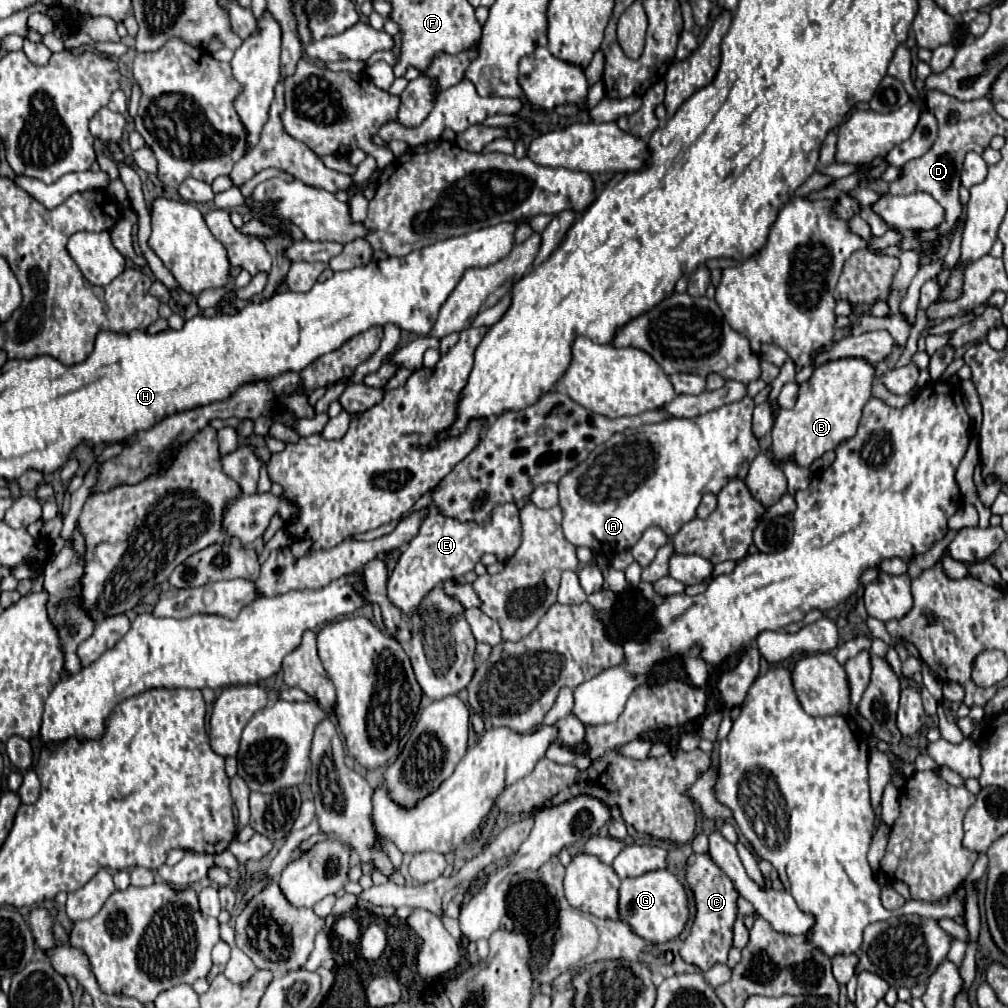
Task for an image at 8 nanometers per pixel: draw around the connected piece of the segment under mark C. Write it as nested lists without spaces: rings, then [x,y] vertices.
[[[692,854],[686,862],[686,884],[692,890],[696,916],[690,934],[682,942],[680,956],[684,962],[698,966],[702,972],[710,970],[718,962],[726,962],[728,950],[732,948],[732,932],[738,916],[738,890],[734,882],[716,866],[710,854]]]

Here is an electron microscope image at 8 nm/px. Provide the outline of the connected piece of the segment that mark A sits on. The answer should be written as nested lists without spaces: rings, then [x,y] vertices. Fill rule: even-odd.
[[[750,396],[740,402],[726,404],[698,418],[666,418],[656,424],[644,424],[636,430],[614,434],[608,442],[596,446],[590,456],[574,470],[564,474],[558,482],[558,504],[564,512],[564,536],[574,546],[586,546],[594,554],[612,556],[616,550],[630,550],[646,528],[660,528],[670,540],[674,534],[696,516],[696,508],[704,494],[716,494],[728,480],[744,478],[760,442],[752,434],[752,408]]]

